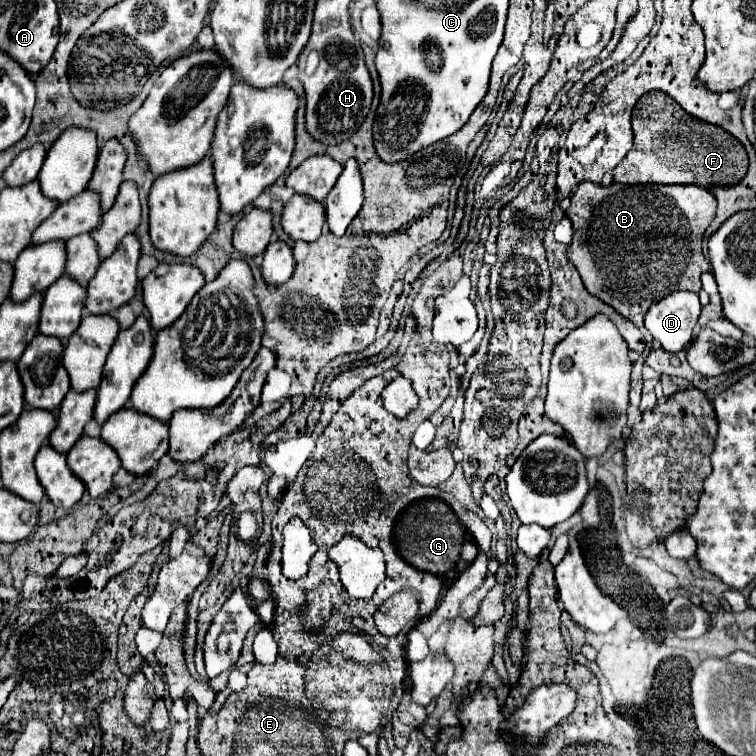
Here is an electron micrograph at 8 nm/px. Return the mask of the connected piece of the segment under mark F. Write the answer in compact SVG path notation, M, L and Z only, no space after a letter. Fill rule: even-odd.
M649 92L633 108L633 148L613 170L617 184L695 184L701 188L735 186L749 168L741 142L719 126L689 116L665 92Z

